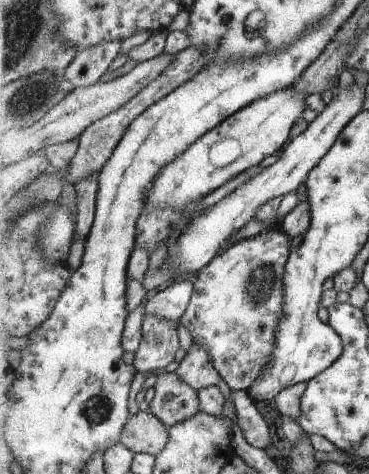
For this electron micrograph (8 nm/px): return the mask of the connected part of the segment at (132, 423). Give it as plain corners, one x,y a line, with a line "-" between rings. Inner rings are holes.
151,410
139,411
130,417
122,429
120,440
135,453
152,453
157,456
166,446
169,429

